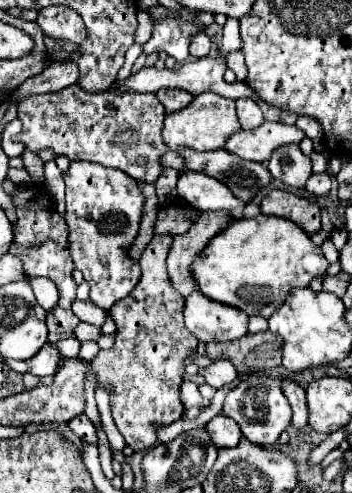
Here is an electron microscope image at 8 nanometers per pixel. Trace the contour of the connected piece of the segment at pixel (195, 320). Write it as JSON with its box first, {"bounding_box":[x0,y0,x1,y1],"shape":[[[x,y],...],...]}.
{"bounding_box":[185,292,249,342],"shape":[[[193,292],[185,304],[185,326],[201,342],[225,342],[237,340],[247,334],[249,316],[237,312],[237,308],[225,308],[201,292]]]}

